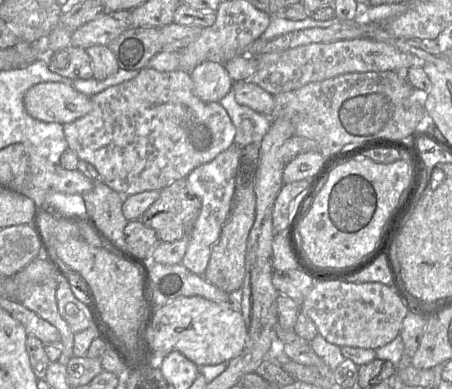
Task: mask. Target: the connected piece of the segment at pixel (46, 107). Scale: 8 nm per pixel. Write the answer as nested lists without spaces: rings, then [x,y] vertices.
[[[44,82],[31,87],[24,95],[27,113],[43,122],[66,124],[92,110],[91,97],[62,82]]]

